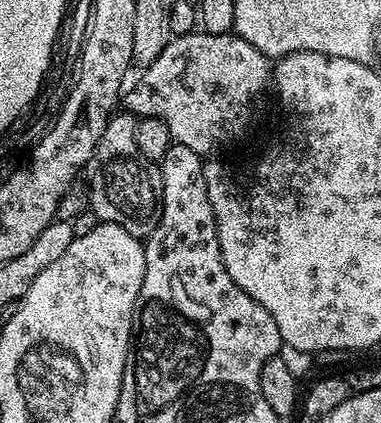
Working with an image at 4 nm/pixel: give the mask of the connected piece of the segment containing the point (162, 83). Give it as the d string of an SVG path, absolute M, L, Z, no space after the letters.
M197 30L197 32L188 32L185 36L180 36L178 38L176 36L170 39L165 49L158 54L158 58L155 58L154 62L149 65L148 68L143 69L139 74L141 75L140 81L137 82L136 89L134 89L129 96L127 93L126 96L126 104L128 100L129 106L137 112L135 115L140 118L146 116L158 118L164 123L166 130L170 130L170 134L175 143L181 144L182 146L190 146L190 150L194 150L202 158L208 158L213 154L219 153L216 151L218 151L223 144L228 144L231 140L238 139L239 136L251 126L252 115L256 112L256 99L258 99L267 88L269 91L270 81L274 76L274 68L270 63L269 57L263 56L257 48L250 46L250 42L246 42L240 36L235 34L214 34L213 32Z

